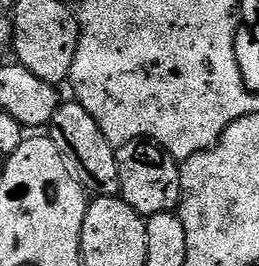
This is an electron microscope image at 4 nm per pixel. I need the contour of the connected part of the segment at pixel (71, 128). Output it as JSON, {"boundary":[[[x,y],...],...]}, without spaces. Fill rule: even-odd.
{"boundary":[[[63,101],[56,108],[48,127],[48,137],[60,148],[60,156],[64,156],[66,166],[74,174],[74,179],[82,185],[82,189],[94,196],[113,198],[120,191],[120,168],[116,148],[100,132],[96,120],[88,116],[79,102]]]}

